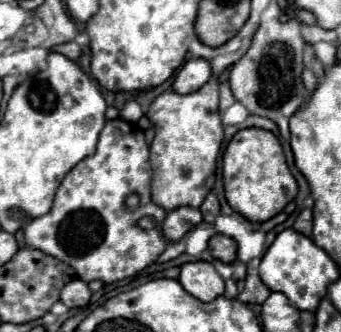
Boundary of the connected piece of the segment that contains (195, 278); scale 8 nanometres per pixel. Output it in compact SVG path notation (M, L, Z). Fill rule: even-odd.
M187 262L181 266L181 286L201 302L211 302L225 292L225 282L209 262Z

